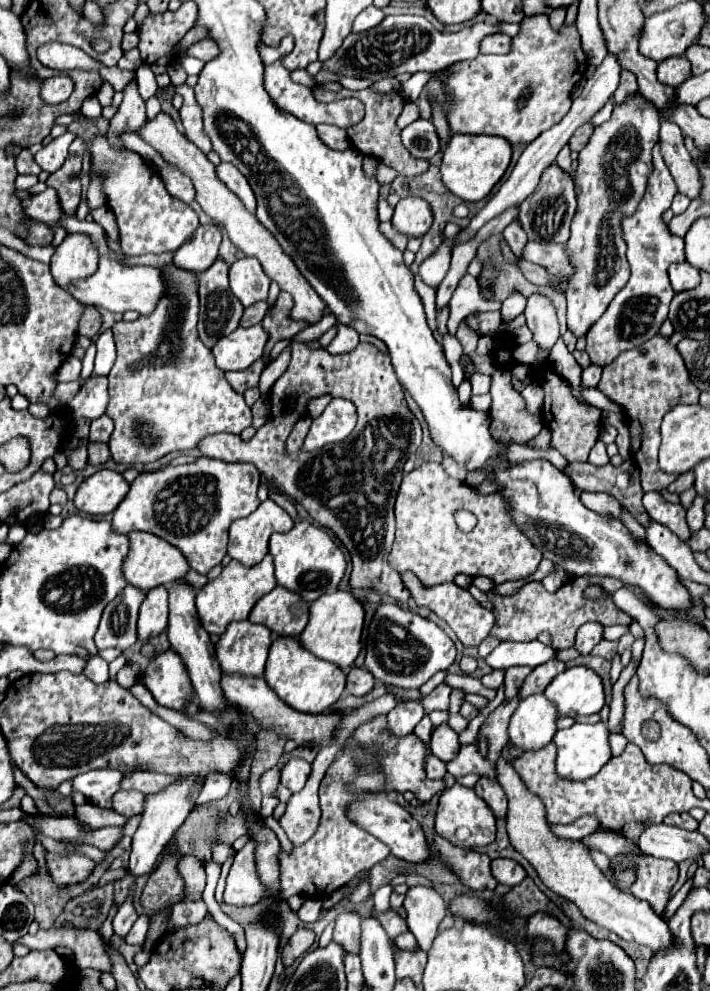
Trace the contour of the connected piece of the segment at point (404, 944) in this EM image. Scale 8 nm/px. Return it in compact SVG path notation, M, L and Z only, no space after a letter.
M411 931L401 933L399 937L395 937L393 943L395 943L399 949L405 949L405 951L419 951L419 943L417 943L417 939L415 939L415 935L413 935Z

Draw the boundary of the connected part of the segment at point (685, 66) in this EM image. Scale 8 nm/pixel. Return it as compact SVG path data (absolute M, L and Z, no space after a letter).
M681 55L681 57L669 57L659 63L657 67L657 79L663 85L679 87L683 81L691 77L691 63Z

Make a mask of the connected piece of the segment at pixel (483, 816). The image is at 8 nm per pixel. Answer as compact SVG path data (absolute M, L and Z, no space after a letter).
M455 783L439 797L439 807L435 813L435 831L455 847L477 849L489 845L495 839L495 817L473 789Z

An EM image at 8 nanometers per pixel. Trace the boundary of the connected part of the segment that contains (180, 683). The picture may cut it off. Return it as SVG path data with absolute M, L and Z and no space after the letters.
M171 649L151 659L145 685L159 705L173 707L177 711L183 709L185 699L195 699L195 691L191 689L185 665L181 657Z

